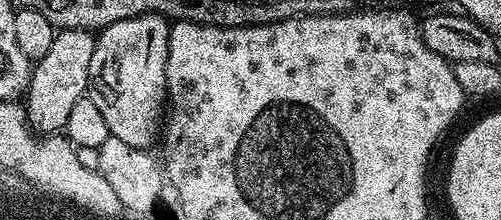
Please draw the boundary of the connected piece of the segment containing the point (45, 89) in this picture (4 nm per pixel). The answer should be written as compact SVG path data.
M63 28L54 35L51 50L43 54L41 60L32 65L29 87L23 97L25 115L29 118L29 127L37 134L57 134L67 126L67 117L75 107L75 102L83 98L89 90L89 71L91 70L91 54L95 36L92 31L84 28Z

